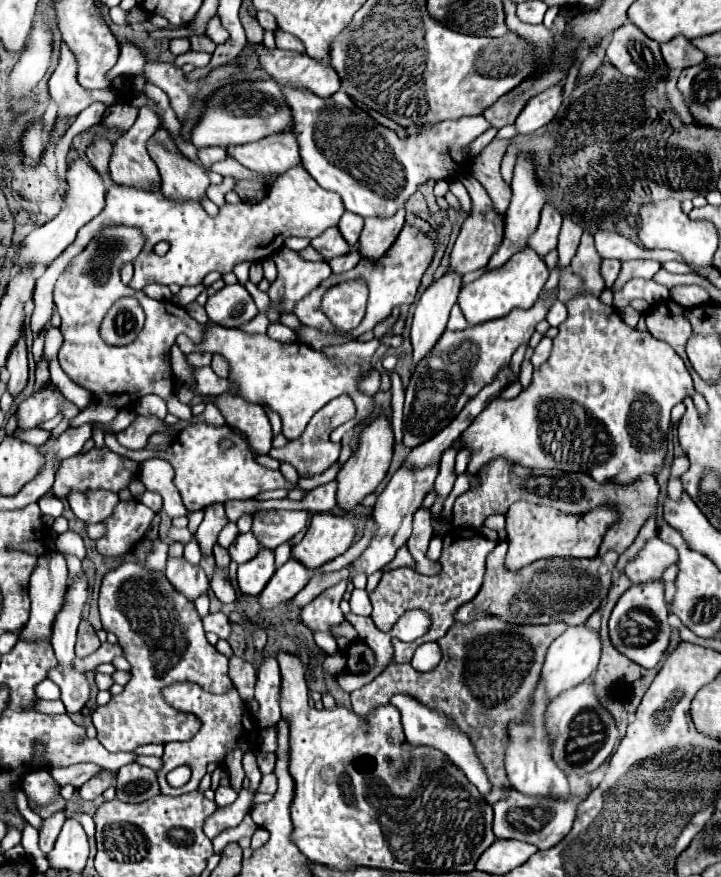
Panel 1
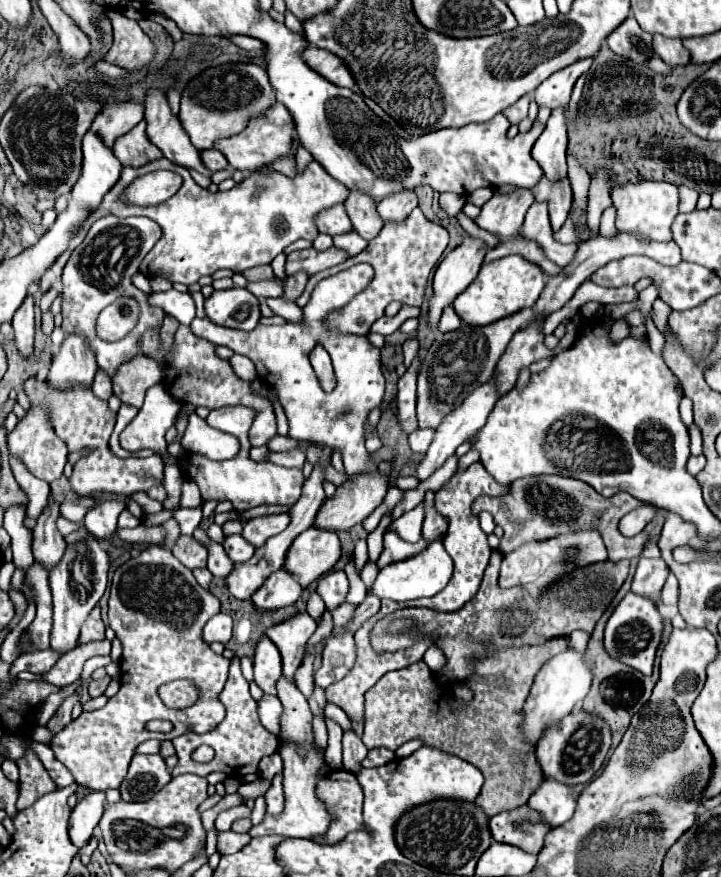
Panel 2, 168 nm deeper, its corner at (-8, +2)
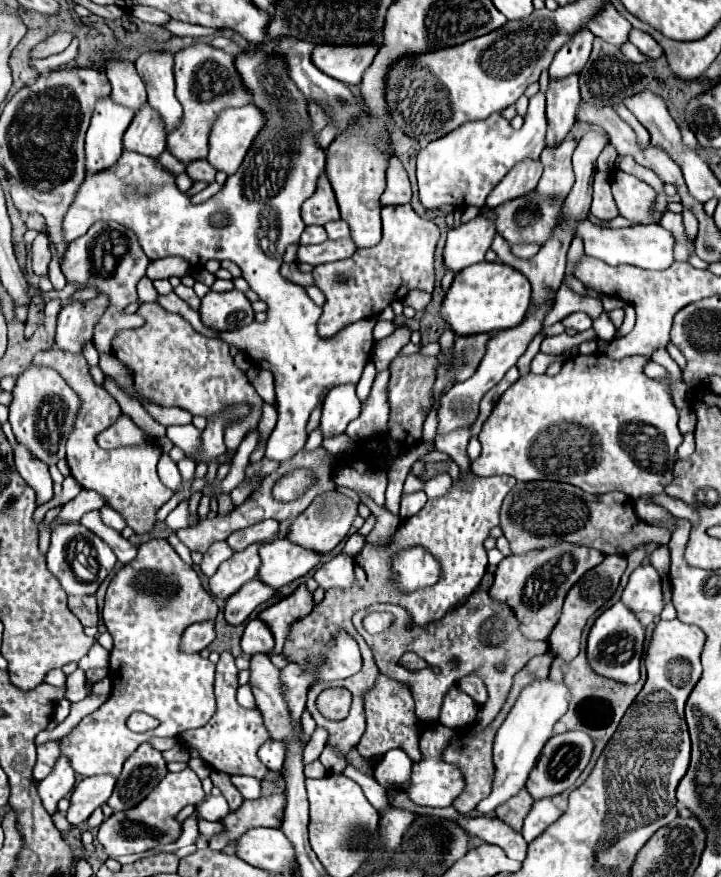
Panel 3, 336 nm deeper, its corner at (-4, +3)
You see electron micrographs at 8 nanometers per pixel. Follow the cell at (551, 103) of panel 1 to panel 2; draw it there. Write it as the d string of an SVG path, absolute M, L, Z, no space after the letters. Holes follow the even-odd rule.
M591 59L585 61L577 61L573 65L569 65L567 69L561 69L559 73L553 73L547 81L543 81L543 85L539 85L535 89L535 103L539 107L547 107L551 111L559 109L559 107L567 107L569 105L569 97L573 91L575 81L589 71L591 67Z

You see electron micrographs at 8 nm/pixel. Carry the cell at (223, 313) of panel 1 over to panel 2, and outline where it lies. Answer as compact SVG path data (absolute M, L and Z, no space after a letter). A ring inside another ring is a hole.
M241 287L213 291L213 295L205 301L205 311L213 323L243 331L255 329L261 319L257 297Z

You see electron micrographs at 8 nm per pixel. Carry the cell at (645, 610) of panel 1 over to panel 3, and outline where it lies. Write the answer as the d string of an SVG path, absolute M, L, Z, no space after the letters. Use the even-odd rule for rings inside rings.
M623 602L613 604L591 626L587 638L587 660L591 664L591 670L595 670L599 676L607 676L609 680L619 680L619 684L635 684L639 680L643 640L645 628L635 618L635 614Z

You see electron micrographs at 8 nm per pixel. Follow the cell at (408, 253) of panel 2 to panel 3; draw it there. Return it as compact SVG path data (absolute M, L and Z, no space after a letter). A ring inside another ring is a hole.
M411 204L403 206L383 206L383 238L377 246L367 250L357 250L351 258L319 264L313 270L315 286L323 290L327 302L323 304L323 314L319 320L319 334L323 338L335 336L341 328L361 318L375 318L389 306L401 288L405 290L425 290L433 292L435 272L433 272L433 252L439 240L439 228L421 216L417 216Z

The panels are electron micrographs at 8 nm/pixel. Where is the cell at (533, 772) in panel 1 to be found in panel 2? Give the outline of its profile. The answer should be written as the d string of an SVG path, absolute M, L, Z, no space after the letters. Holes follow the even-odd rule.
M543 777L541 785L529 799L529 807L539 811L549 825L559 827L573 817L577 801L569 785L563 785L551 777Z

